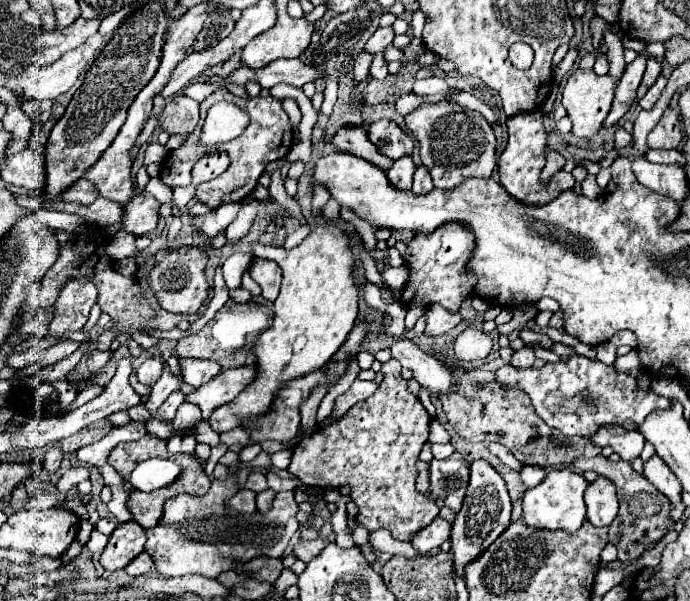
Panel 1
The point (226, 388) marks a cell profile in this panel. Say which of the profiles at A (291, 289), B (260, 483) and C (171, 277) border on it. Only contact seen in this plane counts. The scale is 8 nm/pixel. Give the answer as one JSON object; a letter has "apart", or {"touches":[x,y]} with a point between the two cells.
{"A":{"touches":[239,391]},"B":"apart","C":"apart"}

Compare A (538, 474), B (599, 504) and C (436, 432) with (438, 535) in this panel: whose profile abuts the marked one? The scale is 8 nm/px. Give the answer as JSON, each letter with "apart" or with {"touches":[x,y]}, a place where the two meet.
{"A":"apart","B":"apart","C":"apart"}

